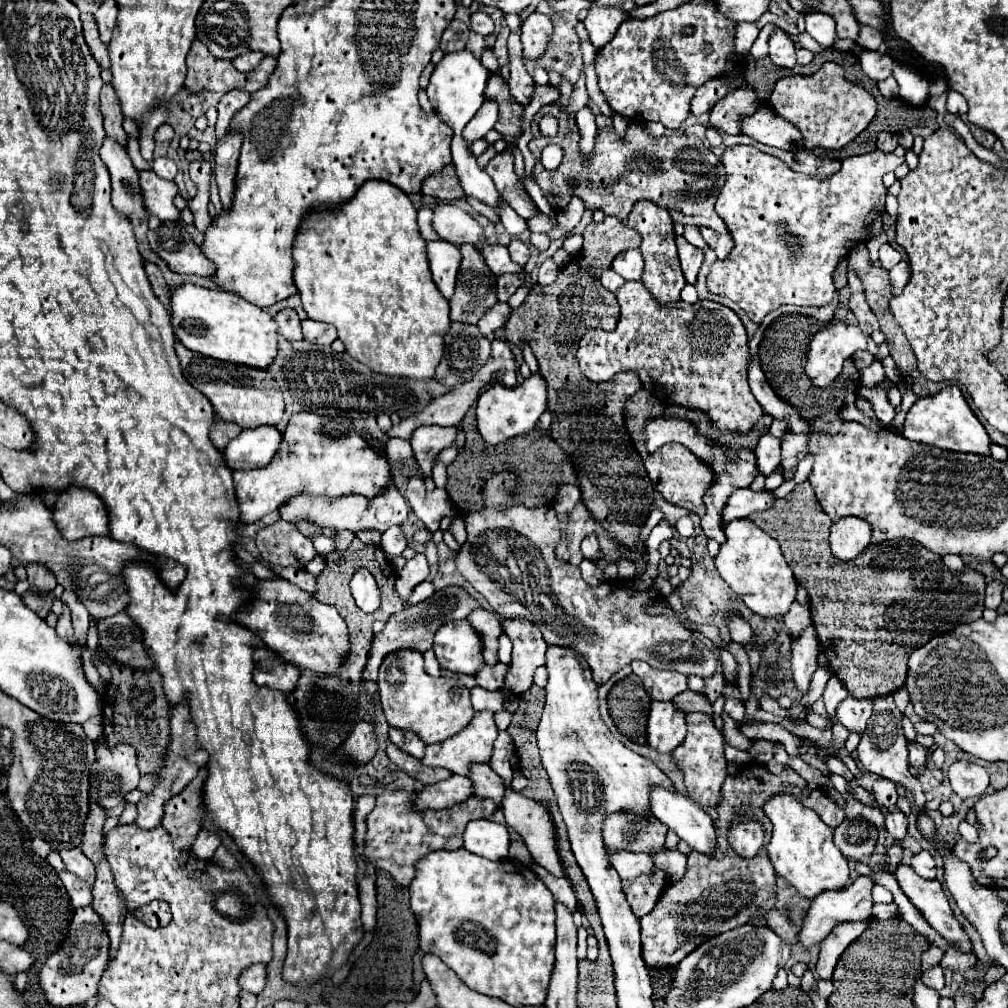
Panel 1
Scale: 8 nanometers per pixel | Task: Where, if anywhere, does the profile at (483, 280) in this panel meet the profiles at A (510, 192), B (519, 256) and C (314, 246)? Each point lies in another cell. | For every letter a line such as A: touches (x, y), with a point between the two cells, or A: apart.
A: apart
B: apart
C: touches (449, 311)

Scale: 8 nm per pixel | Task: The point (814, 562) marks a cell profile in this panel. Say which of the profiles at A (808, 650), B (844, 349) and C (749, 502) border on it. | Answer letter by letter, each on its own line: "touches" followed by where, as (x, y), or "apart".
A: touches (817, 637)
B: apart
C: touches (763, 510)

